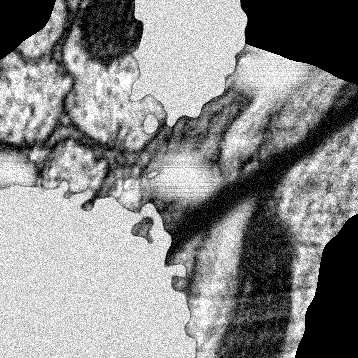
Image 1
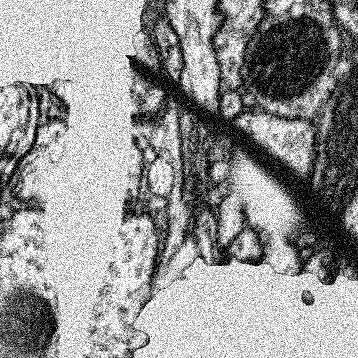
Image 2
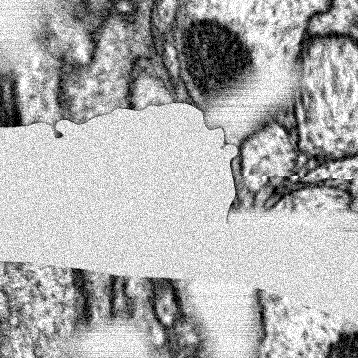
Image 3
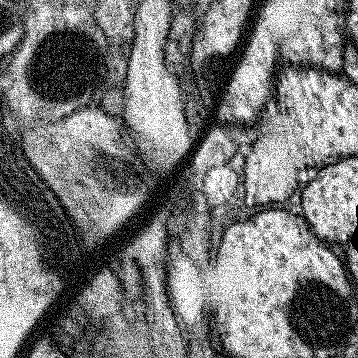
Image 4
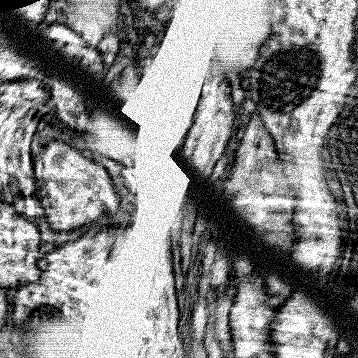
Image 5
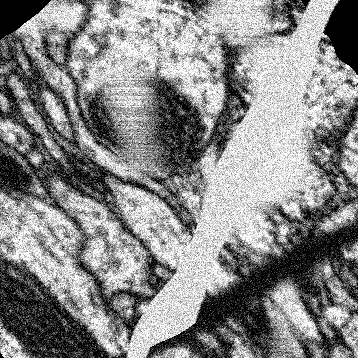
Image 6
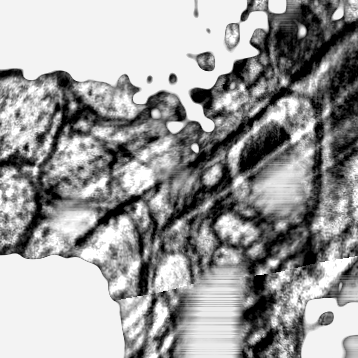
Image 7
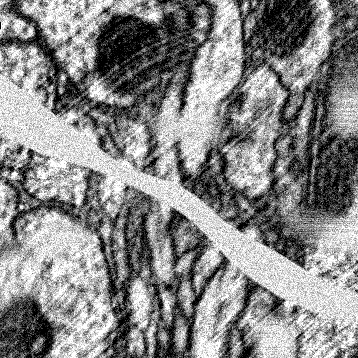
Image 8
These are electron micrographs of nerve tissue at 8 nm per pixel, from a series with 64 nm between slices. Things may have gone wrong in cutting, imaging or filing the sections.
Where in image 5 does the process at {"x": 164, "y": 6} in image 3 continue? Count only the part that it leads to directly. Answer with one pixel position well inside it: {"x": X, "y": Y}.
{"x": 129, "y": 80}

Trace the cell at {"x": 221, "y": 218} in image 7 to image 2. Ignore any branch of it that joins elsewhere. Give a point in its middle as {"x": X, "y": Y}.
{"x": 279, "y": 262}

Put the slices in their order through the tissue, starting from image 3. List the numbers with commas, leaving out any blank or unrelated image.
3, 6, 1, 5, 8, 4, 2, 7

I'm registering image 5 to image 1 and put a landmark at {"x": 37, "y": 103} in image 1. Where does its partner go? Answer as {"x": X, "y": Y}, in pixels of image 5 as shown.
{"x": 15, "y": 251}

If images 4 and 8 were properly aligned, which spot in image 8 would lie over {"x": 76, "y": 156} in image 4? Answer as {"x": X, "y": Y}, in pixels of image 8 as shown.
{"x": 273, "y": 113}

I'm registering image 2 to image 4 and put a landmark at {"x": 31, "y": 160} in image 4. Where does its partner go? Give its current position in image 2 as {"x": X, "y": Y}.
{"x": 311, "y": 164}

